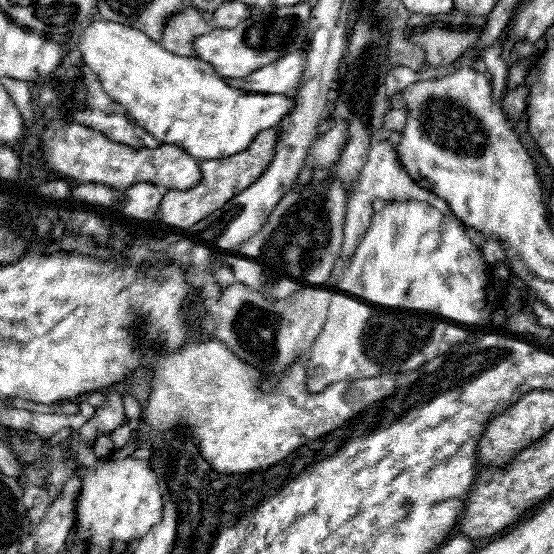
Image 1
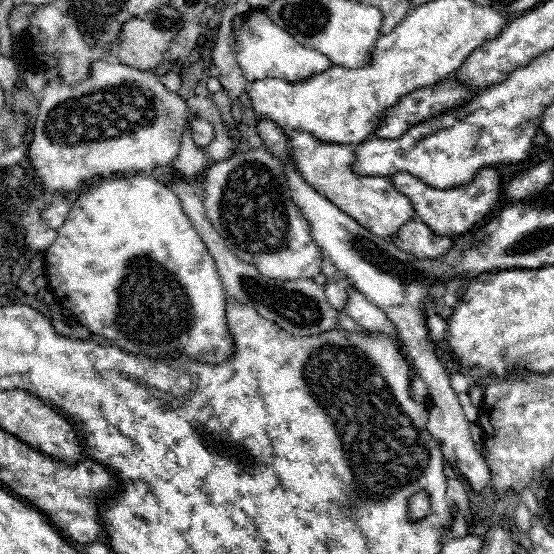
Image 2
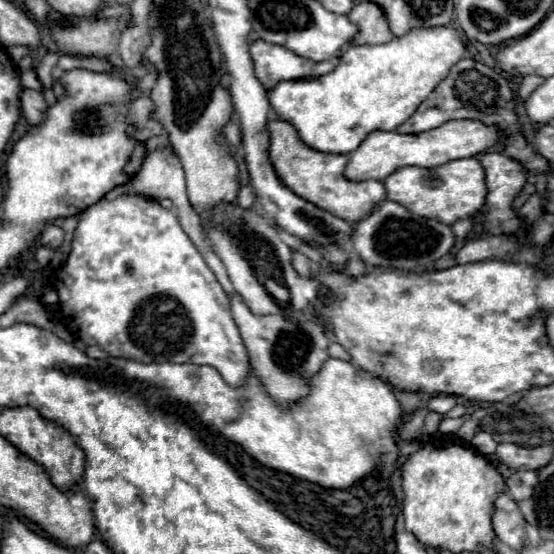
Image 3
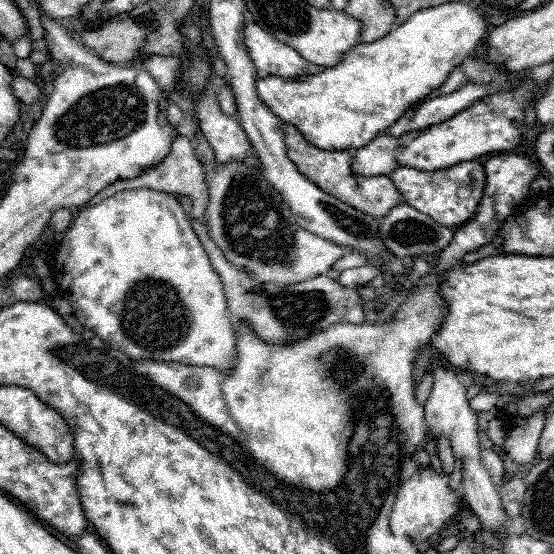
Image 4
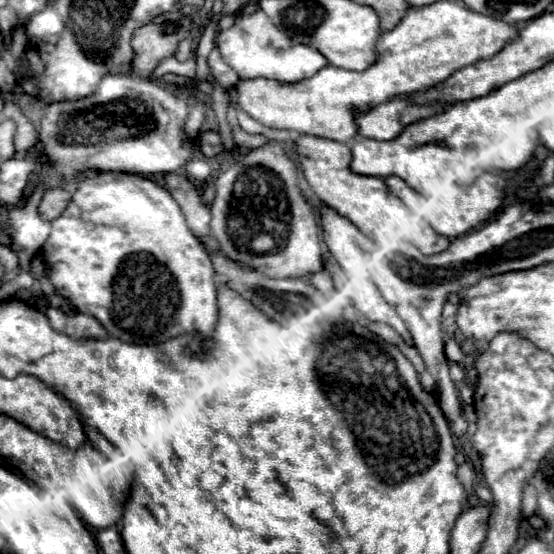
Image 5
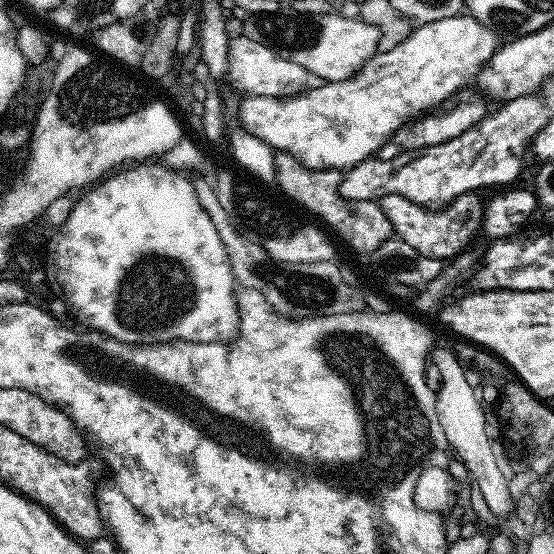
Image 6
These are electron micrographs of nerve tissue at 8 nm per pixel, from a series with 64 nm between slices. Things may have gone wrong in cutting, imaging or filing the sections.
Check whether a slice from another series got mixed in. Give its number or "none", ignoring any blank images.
none

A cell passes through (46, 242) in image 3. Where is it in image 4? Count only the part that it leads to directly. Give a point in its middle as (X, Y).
(60, 221)

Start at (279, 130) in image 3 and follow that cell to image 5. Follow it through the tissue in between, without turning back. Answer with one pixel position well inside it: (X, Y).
(368, 203)

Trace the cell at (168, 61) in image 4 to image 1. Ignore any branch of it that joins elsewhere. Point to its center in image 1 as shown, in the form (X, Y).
(396, 80)

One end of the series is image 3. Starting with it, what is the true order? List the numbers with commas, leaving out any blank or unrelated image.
3, 1, 4, 6, 2, 5

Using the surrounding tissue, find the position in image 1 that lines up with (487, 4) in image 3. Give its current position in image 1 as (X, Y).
(60, 0)

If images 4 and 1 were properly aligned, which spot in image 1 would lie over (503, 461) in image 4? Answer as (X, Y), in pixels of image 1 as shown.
(47, 471)

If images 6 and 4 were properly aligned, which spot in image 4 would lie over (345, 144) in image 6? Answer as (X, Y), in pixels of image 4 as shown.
(351, 124)

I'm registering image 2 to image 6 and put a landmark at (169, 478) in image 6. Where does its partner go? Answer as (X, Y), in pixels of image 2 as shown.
(163, 482)

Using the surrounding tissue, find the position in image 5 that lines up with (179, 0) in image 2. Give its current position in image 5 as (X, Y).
(173, 7)

